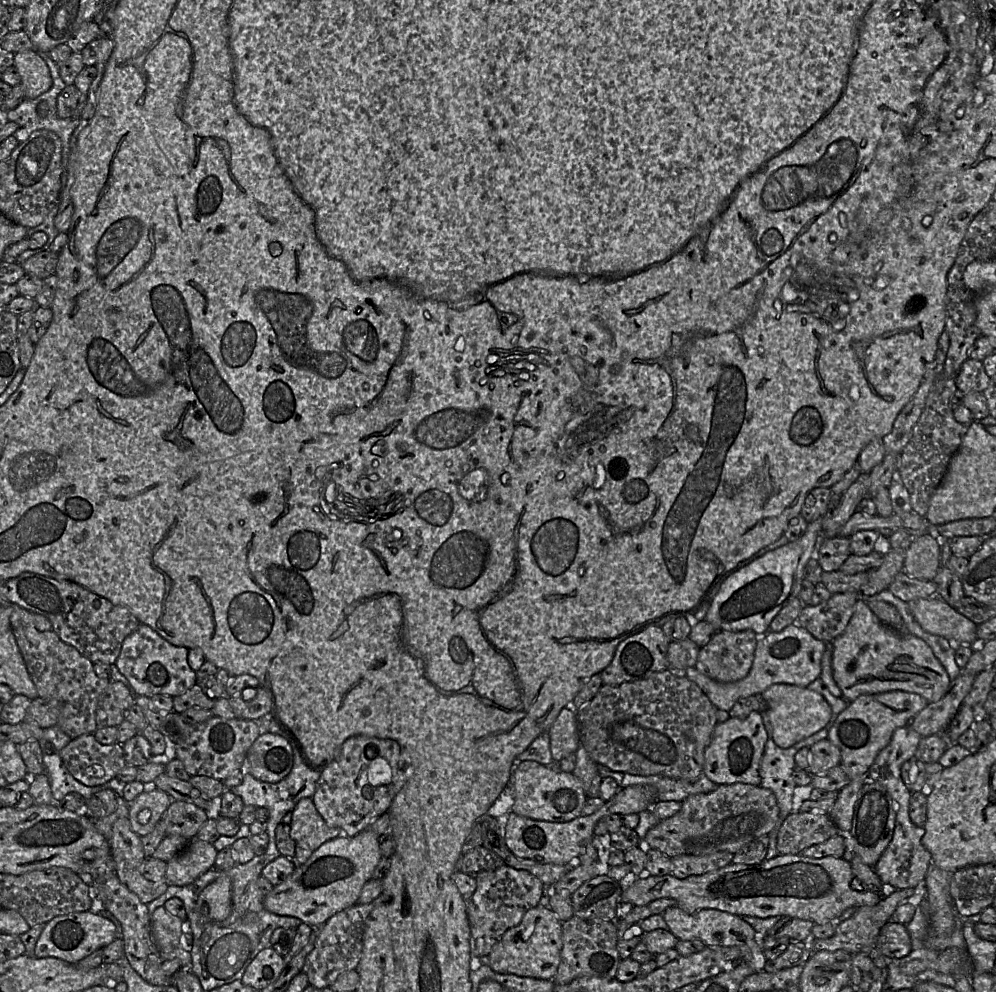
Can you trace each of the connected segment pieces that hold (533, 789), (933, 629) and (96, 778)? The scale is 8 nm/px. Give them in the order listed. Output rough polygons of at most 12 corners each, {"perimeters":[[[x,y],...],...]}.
{"perimeters":[[[516,762],[512,812],[569,822],[587,796],[573,773]],[[942,598],[908,604],[926,632],[962,644],[979,625]],[[94,734],[72,739],[60,756],[73,778],[107,783],[127,766],[122,744]]]}

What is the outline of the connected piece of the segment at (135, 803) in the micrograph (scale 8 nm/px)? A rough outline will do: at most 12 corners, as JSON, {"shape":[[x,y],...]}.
{"shape":[[155,785],[129,803],[132,831],[154,829],[172,802]]}

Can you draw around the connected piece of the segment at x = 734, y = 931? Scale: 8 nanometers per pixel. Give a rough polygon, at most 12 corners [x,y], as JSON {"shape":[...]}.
{"shape":[[717,909],[662,916],[679,941],[738,946],[755,972],[767,958],[741,916]]}

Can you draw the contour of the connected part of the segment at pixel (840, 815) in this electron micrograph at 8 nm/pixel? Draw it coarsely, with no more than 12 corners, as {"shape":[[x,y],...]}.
{"shape":[[893,690],[864,694],[828,739],[850,782],[829,815],[849,833],[854,806],[879,752],[929,702]]}

